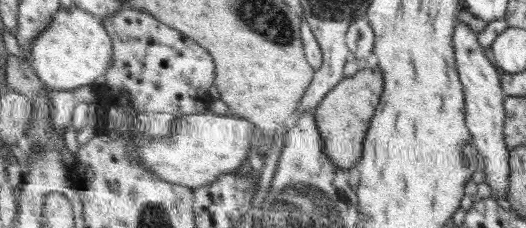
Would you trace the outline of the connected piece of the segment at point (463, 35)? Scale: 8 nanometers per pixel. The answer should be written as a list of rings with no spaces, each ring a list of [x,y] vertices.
[[[457,19],[452,39],[457,72],[465,97],[465,123],[471,133],[472,143],[480,153],[481,169],[485,173],[486,183],[492,190],[490,197],[495,200],[504,199],[507,197],[510,182],[510,166],[509,149],[503,134],[505,119],[503,103],[506,95],[501,88],[501,71],[488,60],[477,40],[477,33],[472,31],[468,24]]]

